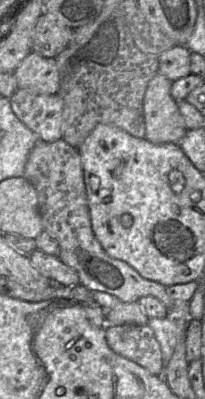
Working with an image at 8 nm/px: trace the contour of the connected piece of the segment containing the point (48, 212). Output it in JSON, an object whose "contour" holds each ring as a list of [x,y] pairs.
{"contour":[[[63,139],[55,142],[39,140],[28,156],[23,177],[34,186],[38,194],[39,213],[43,231],[58,241],[60,246],[58,258],[76,270],[81,285],[89,291],[101,291],[114,295],[120,302],[131,303],[138,301],[143,296],[152,296],[157,298],[168,309],[177,307],[177,304],[167,294],[164,285],[143,278],[126,262],[109,256],[95,237],[91,226],[83,167],[78,149],[70,146]]]}

